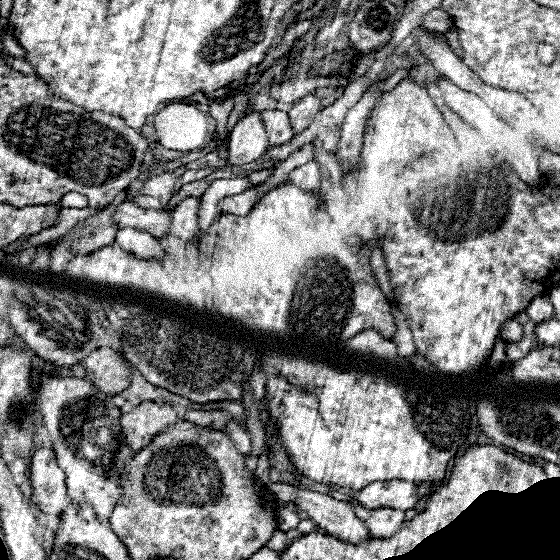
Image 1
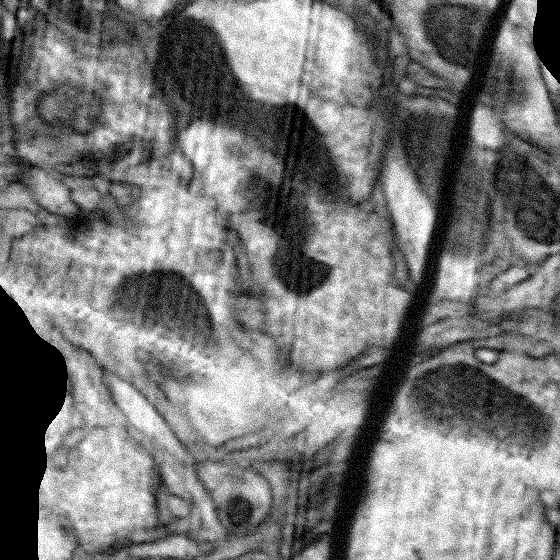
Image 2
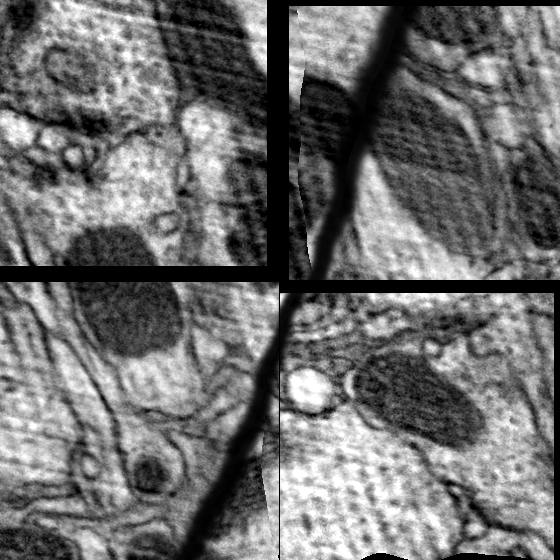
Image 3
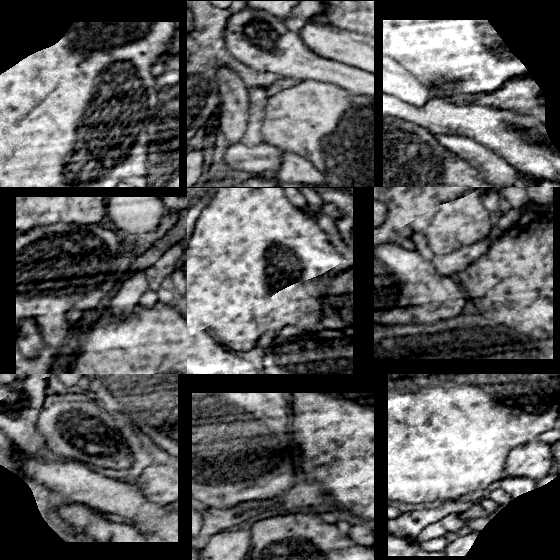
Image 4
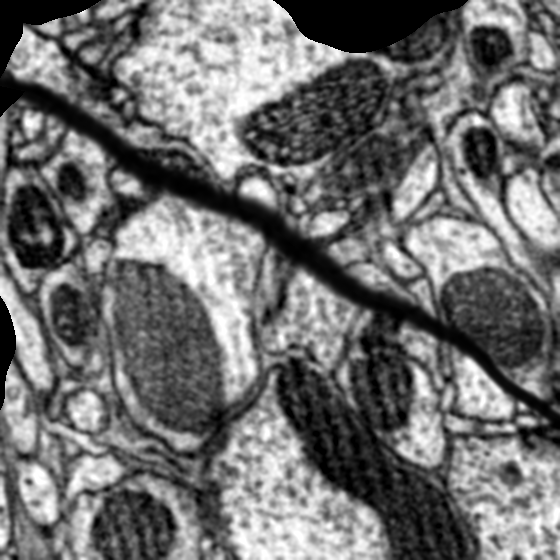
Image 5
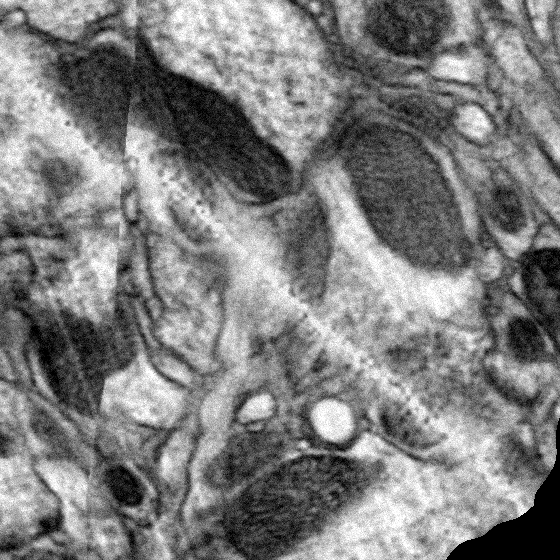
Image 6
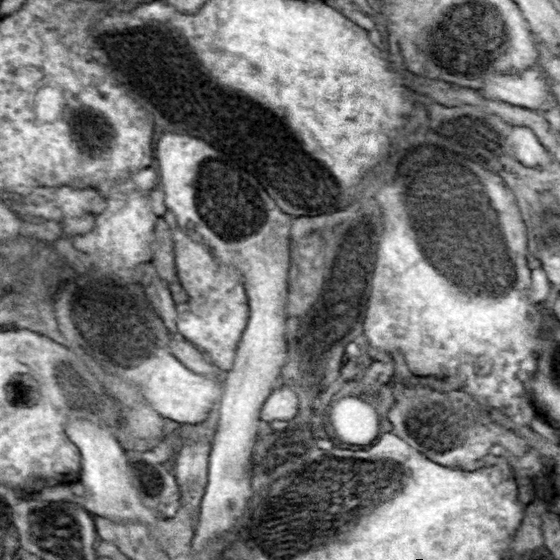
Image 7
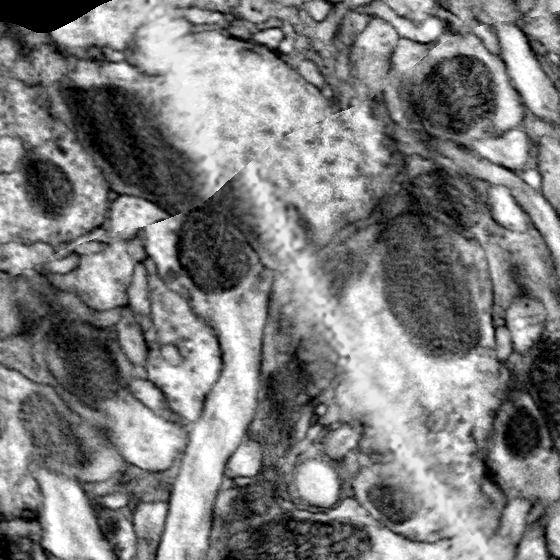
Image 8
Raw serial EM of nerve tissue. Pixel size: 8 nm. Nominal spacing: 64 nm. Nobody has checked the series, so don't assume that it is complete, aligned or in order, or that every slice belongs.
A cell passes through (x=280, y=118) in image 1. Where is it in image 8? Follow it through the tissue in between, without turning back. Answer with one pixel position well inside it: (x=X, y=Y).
(x=144, y=391)

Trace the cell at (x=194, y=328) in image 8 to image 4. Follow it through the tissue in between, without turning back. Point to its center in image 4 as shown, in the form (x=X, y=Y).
(x=251, y=254)

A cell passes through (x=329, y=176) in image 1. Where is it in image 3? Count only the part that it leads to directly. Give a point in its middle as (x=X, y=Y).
(x=215, y=325)

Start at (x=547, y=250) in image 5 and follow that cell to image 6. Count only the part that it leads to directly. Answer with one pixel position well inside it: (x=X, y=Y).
(x=77, y=491)

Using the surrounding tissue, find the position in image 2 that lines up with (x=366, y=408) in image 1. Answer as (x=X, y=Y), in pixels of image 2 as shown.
(x=271, y=65)

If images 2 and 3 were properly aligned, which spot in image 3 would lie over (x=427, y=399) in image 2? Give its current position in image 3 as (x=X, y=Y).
(x=372, y=383)

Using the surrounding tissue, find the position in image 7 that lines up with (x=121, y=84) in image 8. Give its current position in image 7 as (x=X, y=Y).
(x=155, y=24)

